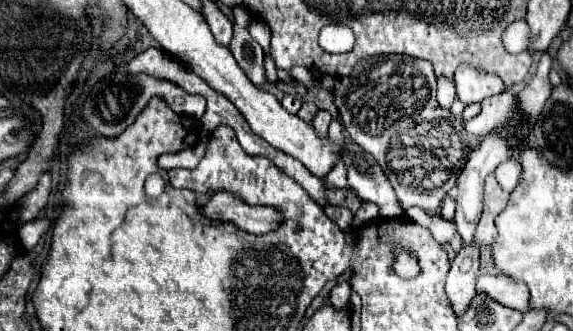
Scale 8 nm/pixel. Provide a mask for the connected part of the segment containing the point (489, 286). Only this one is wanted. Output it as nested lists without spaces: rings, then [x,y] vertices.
[[[482,275],[476,281],[476,293],[484,295],[486,299],[492,299],[504,307],[516,309],[526,313],[528,311],[528,291],[520,283],[510,283],[506,277],[494,277],[494,275]]]

